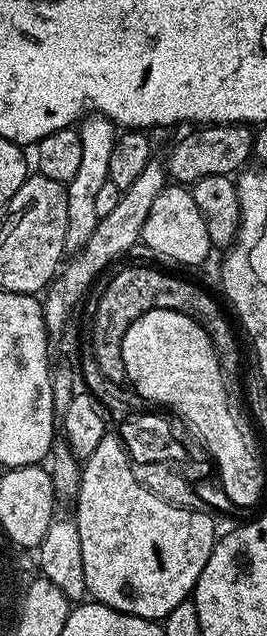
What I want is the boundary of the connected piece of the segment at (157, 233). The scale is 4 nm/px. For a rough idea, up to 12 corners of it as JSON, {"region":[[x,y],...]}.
{"region":[[166,184],[140,244],[169,261],[201,265],[207,223],[186,186]]}

